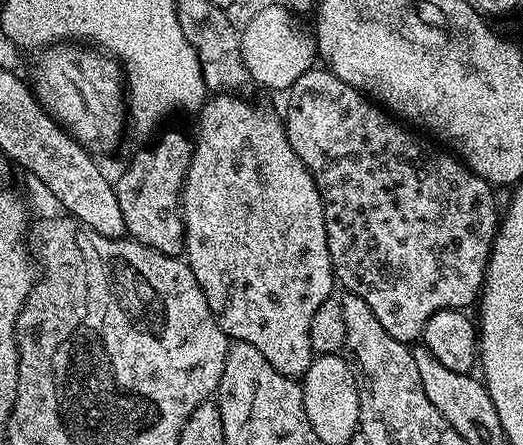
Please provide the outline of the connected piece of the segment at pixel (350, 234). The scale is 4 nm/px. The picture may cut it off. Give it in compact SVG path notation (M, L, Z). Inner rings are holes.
M313 68L298 76L298 80L294 80L294 84L286 92L286 98L288 98L288 107L282 110L284 131L290 140L290 146L294 148L302 164L306 164L306 168L314 176L316 187L320 189L326 220L326 240L330 248L335 281L339 285L341 282L347 293L366 300L370 312L378 316L378 324L382 324L382 328L386 328L386 332L390 332L394 340L409 344L415 343L423 335L430 316L434 316L440 310L464 310L471 302L473 305L480 297L480 287L484 284L484 273L488 267L488 253L492 251L492 242L496 239L498 210L496 214L496 198L492 195L494 193L492 183L475 174L473 170L469 170L447 149L439 145L431 146L426 139L419 138L416 135L419 133L415 129L397 120L389 111L373 102L368 95L361 94L350 84L338 80L338 76L334 76L327 68Z

